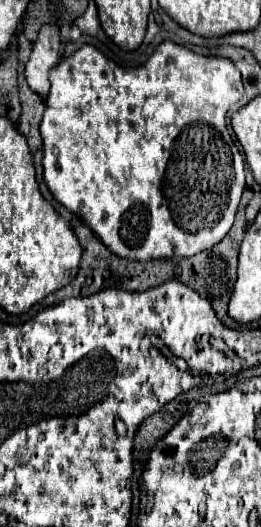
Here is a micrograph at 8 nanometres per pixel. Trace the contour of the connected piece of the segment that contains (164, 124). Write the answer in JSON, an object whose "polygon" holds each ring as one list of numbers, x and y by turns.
{"polygon":[[163,42,155,48,149,60,139,68,123,68,105,58,97,48,83,46,75,54,63,58,49,72,51,90,45,98,45,114,41,120,41,136,43,136,43,152,45,152,45,182,51,194,73,214,81,216,91,230,99,236,99,240,117,256,129,260,155,260,155,258,171,258,171,256,193,256,201,250,209,250,219,244,233,226,233,218,245,188,245,160,237,150,235,142,225,124,227,110,241,100,243,84,241,74,229,58,219,56,201,56,179,44]]}

